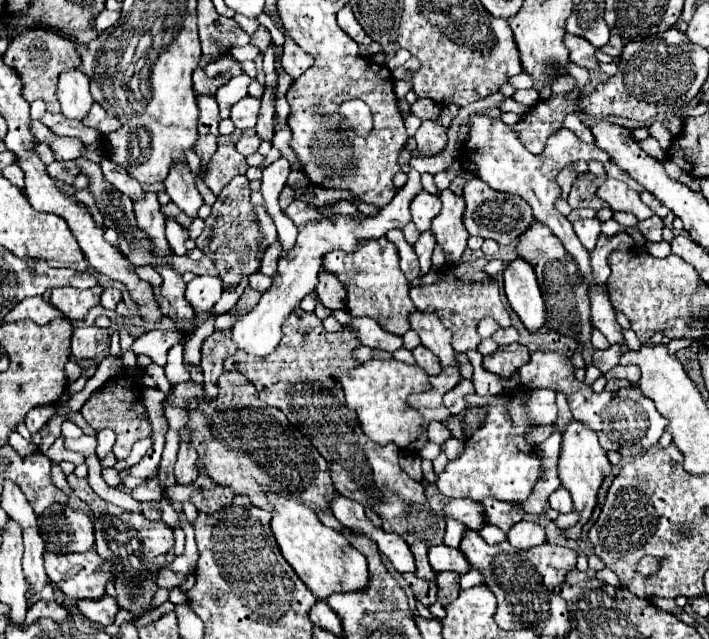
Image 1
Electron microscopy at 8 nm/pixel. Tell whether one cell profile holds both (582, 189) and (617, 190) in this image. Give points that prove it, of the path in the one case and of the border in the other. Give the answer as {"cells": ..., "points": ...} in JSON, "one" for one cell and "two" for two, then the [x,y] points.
{"cells":"two","points":[[609,178],[597,190],[597,196],[602,201],[605,201],[609,207]]}

